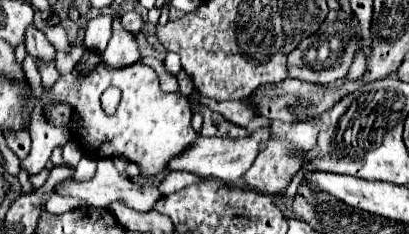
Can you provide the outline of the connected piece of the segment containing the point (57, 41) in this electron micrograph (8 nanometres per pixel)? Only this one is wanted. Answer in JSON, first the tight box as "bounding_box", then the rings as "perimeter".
{"bounding_box":[35,20,70,53],"perimeter":[[[35,20],[36,26],[44,32],[56,51],[68,53],[68,51],[70,51],[70,46],[65,29],[60,25],[54,26],[49,23],[50,22],[44,20]]]}

